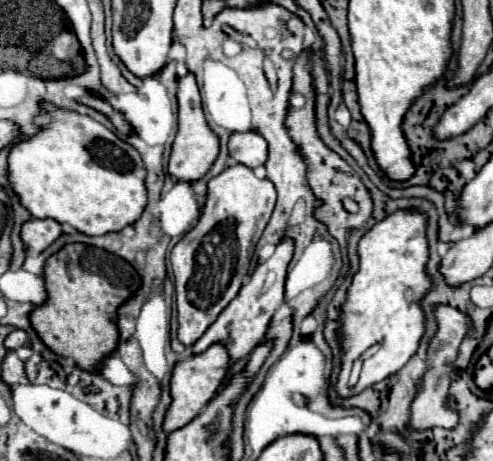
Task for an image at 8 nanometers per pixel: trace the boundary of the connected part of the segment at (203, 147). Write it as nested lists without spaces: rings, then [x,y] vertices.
[[[187,74],[185,78],[179,80],[179,90],[177,90],[177,104],[179,104],[179,130],[173,140],[173,148],[169,154],[169,166],[167,172],[175,180],[183,182],[197,182],[207,174],[211,164],[215,162],[219,154],[219,138],[213,134],[213,130],[207,126],[203,110],[201,110],[201,98],[199,98],[199,88],[195,82],[193,74]]]

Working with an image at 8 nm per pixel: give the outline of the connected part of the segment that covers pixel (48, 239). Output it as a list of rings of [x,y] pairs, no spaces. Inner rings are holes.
[[[31,218],[21,226],[21,240],[27,250],[43,252],[49,244],[53,244],[63,234],[61,226],[55,220],[39,220]]]

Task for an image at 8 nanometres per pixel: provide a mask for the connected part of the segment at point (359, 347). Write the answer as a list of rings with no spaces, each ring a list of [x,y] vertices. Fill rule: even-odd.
[[[397,210],[377,222],[357,244],[359,270],[347,288],[347,298],[339,316],[341,328],[337,332],[341,370],[335,392],[341,398],[359,394],[401,370],[419,346],[419,338],[423,336],[423,310],[419,308],[419,300],[431,288],[431,278],[425,274],[425,264],[429,260],[425,222],[427,218],[419,212]],[[355,362],[361,362],[361,374],[357,386],[349,388]]]

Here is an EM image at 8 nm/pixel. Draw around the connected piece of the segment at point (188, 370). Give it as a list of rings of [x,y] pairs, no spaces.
[[[213,344],[203,354],[191,354],[185,360],[179,360],[171,374],[171,384],[169,384],[171,406],[163,420],[163,432],[169,434],[169,432],[189,424],[201,412],[201,408],[205,408],[209,404],[209,400],[215,396],[215,392],[219,390],[219,386],[225,380],[225,374],[229,372],[229,366],[231,366],[231,360],[227,356],[225,346],[221,346],[221,344]]]

